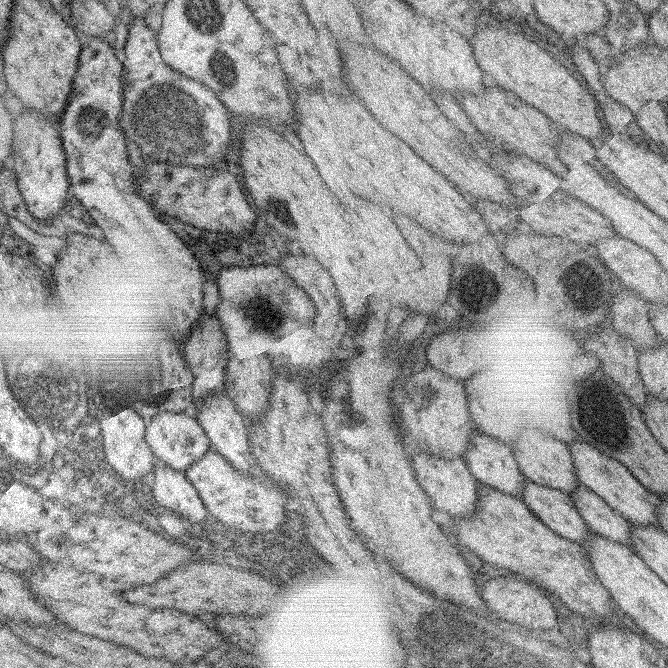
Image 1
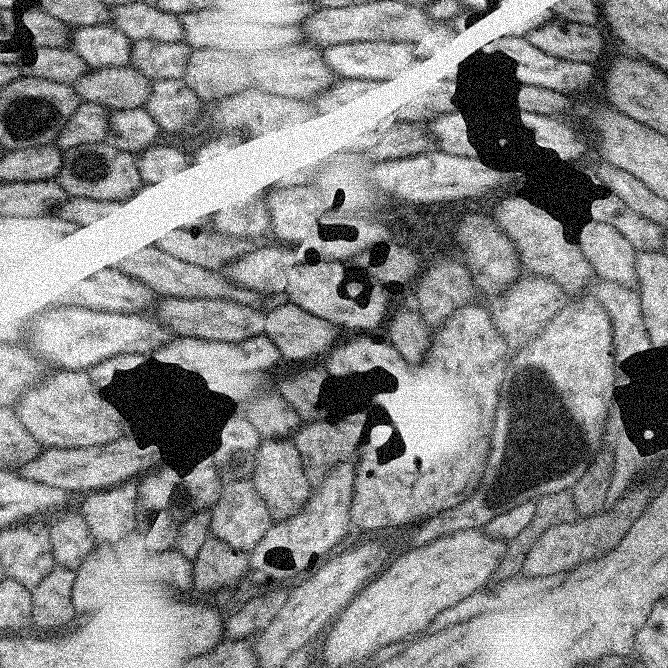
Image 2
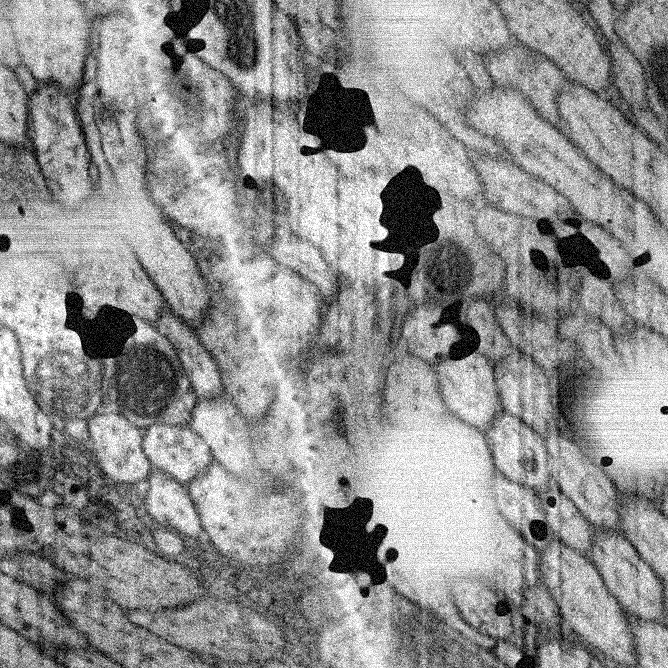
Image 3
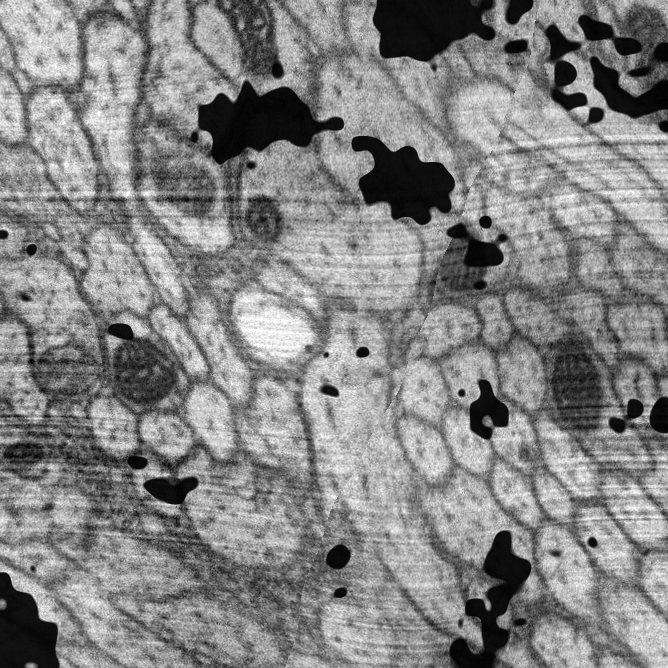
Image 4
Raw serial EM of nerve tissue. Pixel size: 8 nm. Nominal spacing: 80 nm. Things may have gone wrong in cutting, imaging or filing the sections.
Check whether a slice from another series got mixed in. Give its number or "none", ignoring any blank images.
2

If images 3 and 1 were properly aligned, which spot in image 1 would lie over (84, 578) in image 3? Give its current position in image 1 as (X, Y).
(87, 566)

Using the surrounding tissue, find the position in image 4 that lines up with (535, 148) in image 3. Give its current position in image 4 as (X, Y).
(534, 125)

